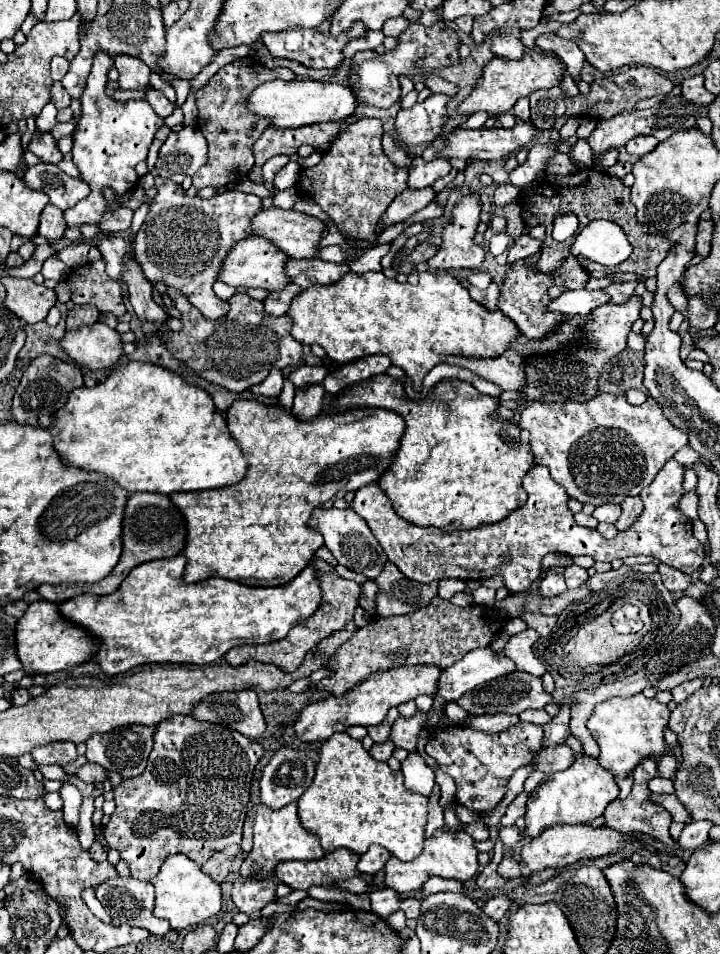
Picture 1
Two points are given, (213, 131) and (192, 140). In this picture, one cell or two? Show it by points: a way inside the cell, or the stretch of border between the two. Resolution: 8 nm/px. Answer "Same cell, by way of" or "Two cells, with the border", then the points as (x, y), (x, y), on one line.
Two cells, with the border (193, 177), (208, 161), (209, 150), (208, 141), (204, 138), (197, 125)

